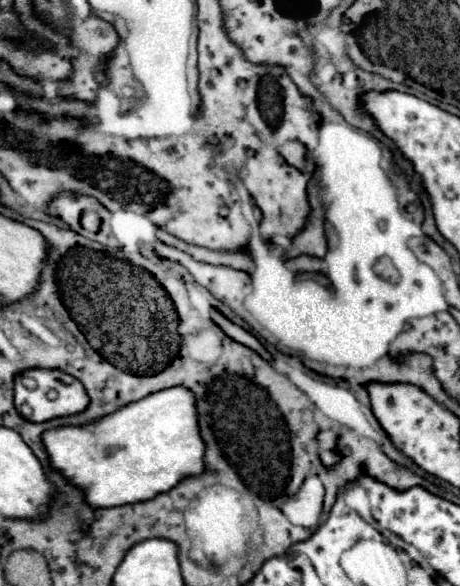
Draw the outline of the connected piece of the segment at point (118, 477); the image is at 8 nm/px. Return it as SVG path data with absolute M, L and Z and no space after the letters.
M175 386L131 402L97 424L61 426L41 434L49 464L79 488L91 508L113 508L155 498L181 478L203 472L205 444L199 436L193 392Z

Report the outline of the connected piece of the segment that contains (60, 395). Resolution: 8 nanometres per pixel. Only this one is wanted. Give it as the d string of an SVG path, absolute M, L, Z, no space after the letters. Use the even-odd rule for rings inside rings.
M29 368L23 370L15 376L15 406L19 408L21 404L29 404L33 414L27 418L29 422L45 422L57 416L69 416L69 414L77 414L81 410L87 408L89 404L89 396L83 388L83 384L65 374L63 370L45 370L45 368ZM25 378L31 378L35 382L35 388L25 386Z

